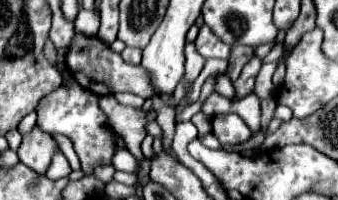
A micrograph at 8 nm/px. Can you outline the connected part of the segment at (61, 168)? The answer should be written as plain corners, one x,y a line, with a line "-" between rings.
55,151
53,161
51,161
51,165
49,165
49,169
47,169
45,175
49,179
61,179
61,177
67,177
69,173
71,173
71,167
69,167
65,155
61,151

